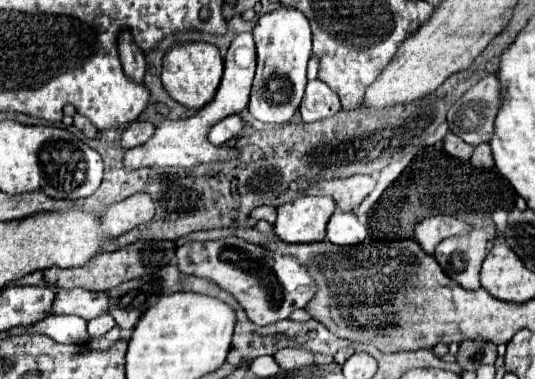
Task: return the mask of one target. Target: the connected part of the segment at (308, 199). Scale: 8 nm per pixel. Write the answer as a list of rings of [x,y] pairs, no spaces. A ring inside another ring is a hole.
[[[300,196],[294,202],[278,206],[278,218],[274,232],[284,242],[320,242],[326,236],[326,224],[334,212],[336,204],[330,196]]]

